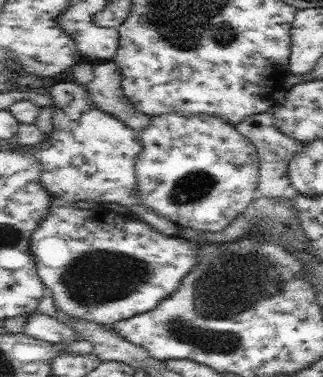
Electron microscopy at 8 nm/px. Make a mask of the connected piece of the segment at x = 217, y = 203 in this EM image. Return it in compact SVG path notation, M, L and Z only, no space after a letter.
M183 113L154 116L154 123L141 136L144 151L138 163L140 198L164 217L181 227L218 233L232 225L250 207L257 195L259 155L255 145L244 137L236 125L222 117L200 115L184 117Z

